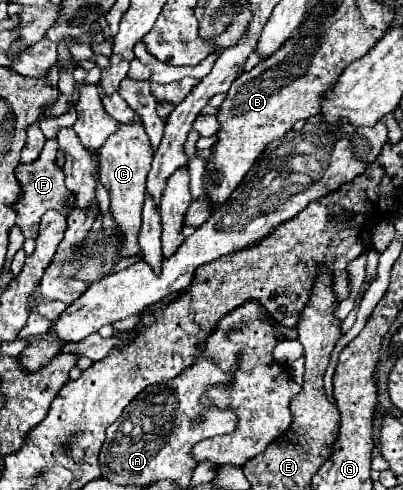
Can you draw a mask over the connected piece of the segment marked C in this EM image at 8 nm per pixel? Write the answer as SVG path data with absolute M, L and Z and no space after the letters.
M136 115L132 125L120 125L120 131L116 131L98 153L100 153L100 181L110 193L110 211L118 235L122 239L120 257L136 257L136 255L142 257L142 249L138 245L138 233L142 227L142 205L146 197L144 183L152 163L152 149L140 117Z

